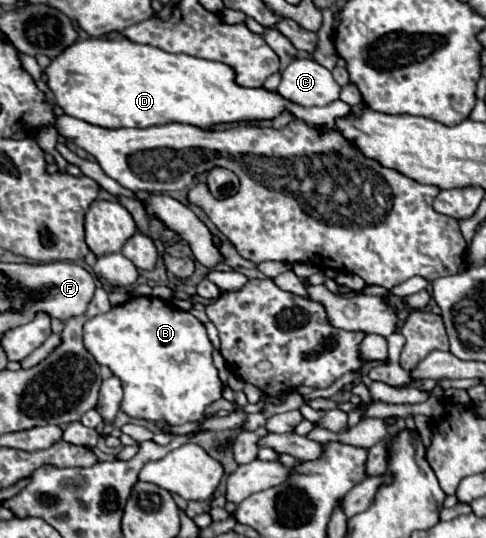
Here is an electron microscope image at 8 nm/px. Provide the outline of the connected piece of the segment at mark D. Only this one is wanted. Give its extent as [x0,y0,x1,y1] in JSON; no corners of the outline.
[43,38,349,128]

